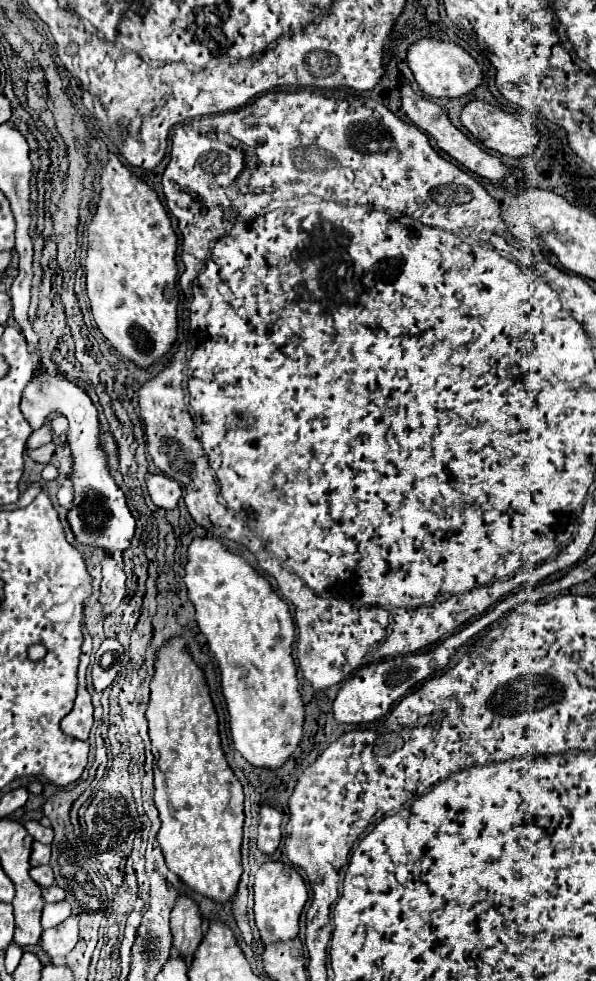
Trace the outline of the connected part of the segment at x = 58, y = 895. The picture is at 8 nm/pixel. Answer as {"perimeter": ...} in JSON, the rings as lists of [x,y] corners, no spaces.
{"perimeter":[[[52,885],[52,887],[46,887],[42,889],[42,897],[46,903],[56,903],[56,901],[62,901],[64,899],[64,889],[58,887],[58,885]]]}

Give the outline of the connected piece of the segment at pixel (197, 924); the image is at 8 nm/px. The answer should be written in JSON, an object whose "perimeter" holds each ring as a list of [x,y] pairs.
{"perimeter":[[[180,895],[174,901],[170,927],[174,935],[174,947],[182,957],[190,959],[202,941],[202,915],[190,897]]]}

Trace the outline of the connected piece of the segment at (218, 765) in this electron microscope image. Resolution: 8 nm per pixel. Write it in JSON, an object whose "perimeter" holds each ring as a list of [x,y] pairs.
{"perimeter":[[[172,637],[156,651],[146,721],[154,755],[154,803],[162,821],[158,841],[164,851],[166,865],[194,891],[214,901],[230,901],[242,875],[240,845],[244,825],[244,793],[220,747],[218,715],[210,699],[204,671],[188,653],[182,637]]]}

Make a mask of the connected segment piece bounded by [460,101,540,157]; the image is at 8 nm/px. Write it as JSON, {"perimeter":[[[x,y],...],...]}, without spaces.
{"perimeter":[[[472,101],[472,103],[468,103],[462,109],[462,117],[460,119],[462,119],[464,127],[476,139],[480,139],[488,149],[494,149],[500,155],[508,155],[508,157],[524,157],[524,155],[530,155],[538,147],[538,141],[540,141],[540,135],[538,135],[538,129],[536,127],[534,127],[534,133],[530,133],[514,115],[504,113],[500,107],[488,105],[484,101]]]}

